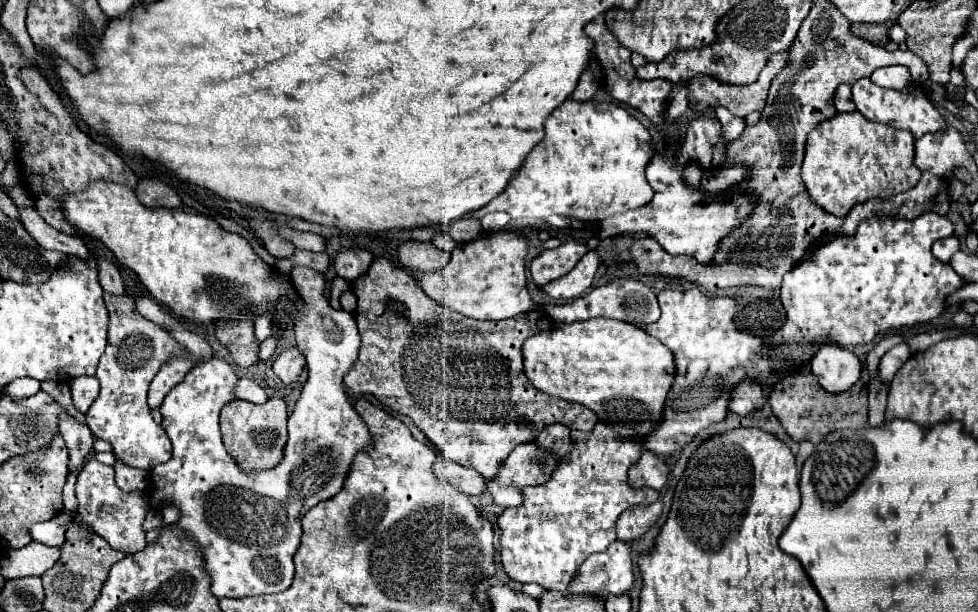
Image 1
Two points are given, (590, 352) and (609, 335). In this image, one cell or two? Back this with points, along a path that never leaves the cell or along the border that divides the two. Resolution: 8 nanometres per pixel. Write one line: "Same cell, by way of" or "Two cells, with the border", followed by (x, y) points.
Same cell, by way of (596, 340)

